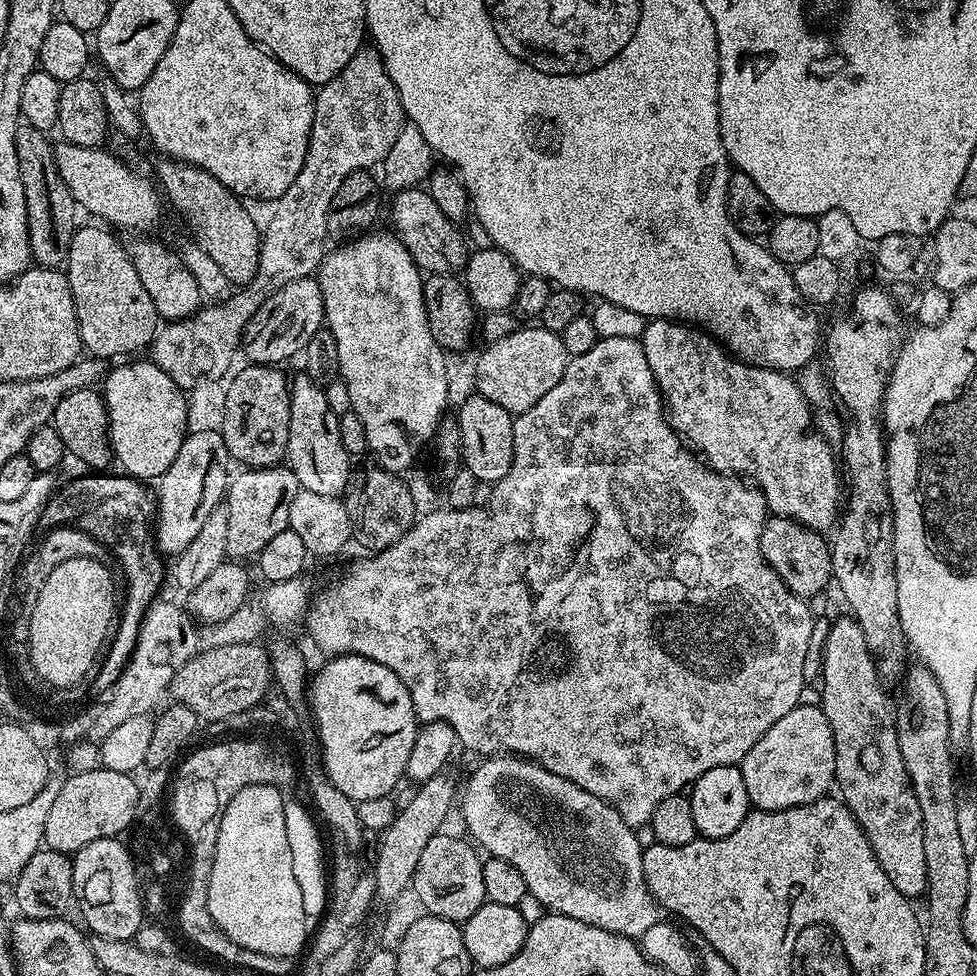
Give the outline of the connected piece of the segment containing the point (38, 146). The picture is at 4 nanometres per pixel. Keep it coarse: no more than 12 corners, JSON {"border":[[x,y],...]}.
{"border":[[16,130],[33,261],[60,268],[78,221],[48,132]]}

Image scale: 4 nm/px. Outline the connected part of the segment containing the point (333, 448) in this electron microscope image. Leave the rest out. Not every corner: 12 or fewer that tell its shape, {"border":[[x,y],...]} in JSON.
{"border":[[295,377],[287,467],[343,497],[353,461],[324,388]]}

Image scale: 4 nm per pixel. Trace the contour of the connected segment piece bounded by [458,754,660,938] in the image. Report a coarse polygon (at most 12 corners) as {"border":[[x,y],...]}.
{"border":[[522,756],[458,812],[549,913],[640,938],[660,920],[613,804]]}

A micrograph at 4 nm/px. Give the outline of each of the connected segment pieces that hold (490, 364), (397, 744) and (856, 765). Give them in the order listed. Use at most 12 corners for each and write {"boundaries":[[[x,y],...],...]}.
{"boundaries":[[[517,327],[476,360],[475,391],[513,414],[558,386],[561,333]],[[361,656],[310,680],[323,773],[351,800],[405,779],[418,721]],[[844,614],[819,708],[835,787],[898,894],[923,897],[922,810],[890,696]]]}

